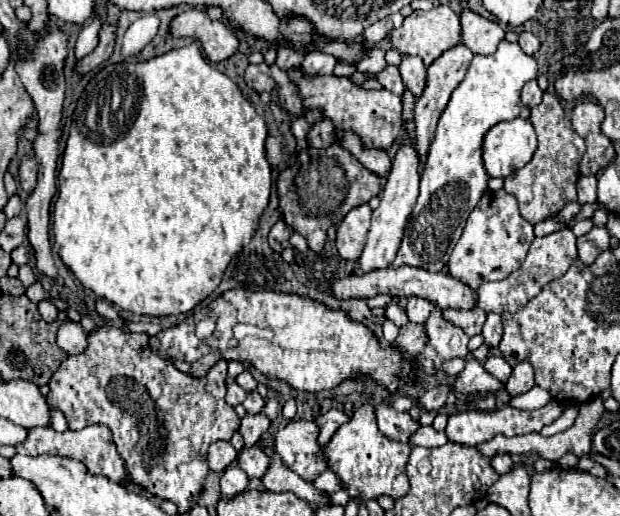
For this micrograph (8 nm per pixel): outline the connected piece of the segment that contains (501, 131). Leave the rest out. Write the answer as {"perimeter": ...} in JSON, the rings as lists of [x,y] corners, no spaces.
{"perimeter":[[[514,118],[492,126],[482,142],[484,170],[492,178],[506,178],[526,166],[536,150],[536,134],[530,120]]]}

